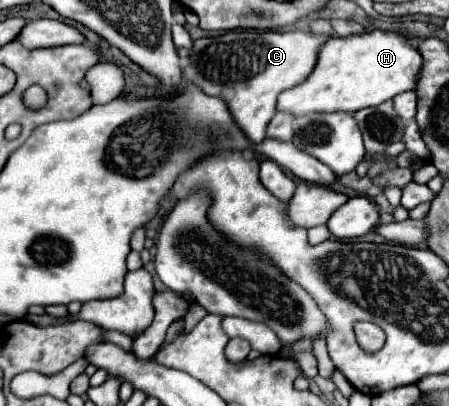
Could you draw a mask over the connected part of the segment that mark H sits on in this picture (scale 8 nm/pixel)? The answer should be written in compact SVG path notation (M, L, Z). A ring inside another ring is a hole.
M366 30L346 38L330 38L320 48L318 62L310 78L278 96L278 110L304 116L310 112L356 112L368 106L378 106L396 94L414 90L422 70L422 56L412 38L400 32Z

